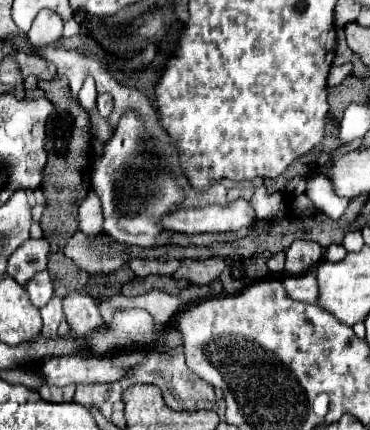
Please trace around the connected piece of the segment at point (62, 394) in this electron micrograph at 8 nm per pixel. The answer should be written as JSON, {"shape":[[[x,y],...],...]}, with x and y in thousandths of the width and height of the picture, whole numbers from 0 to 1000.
{"shape":[[[114,893],[103,902],[114,930],[124,935],[195,935],[195,921],[200,921],[200,893],[189,898],[135,898],[135,893]]]}

